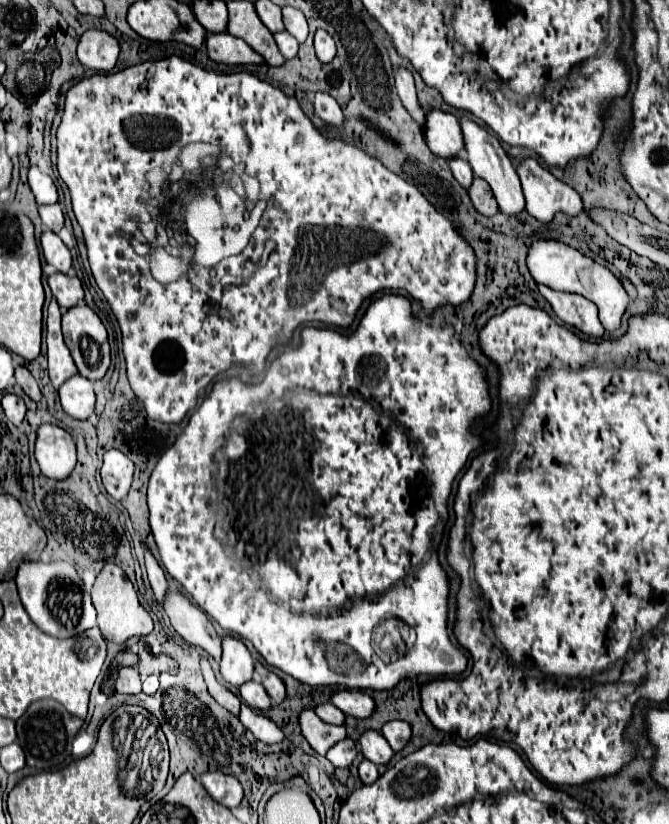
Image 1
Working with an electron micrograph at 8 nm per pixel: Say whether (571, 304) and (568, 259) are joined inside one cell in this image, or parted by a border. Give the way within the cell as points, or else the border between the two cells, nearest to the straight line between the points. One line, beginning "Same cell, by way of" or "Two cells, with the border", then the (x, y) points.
Two cells, with the border (539, 286), (545, 285), (550, 289), (554, 289), (554, 291), (575, 293), (595, 303), (599, 311), (600, 323), (604, 326), (605, 331)

